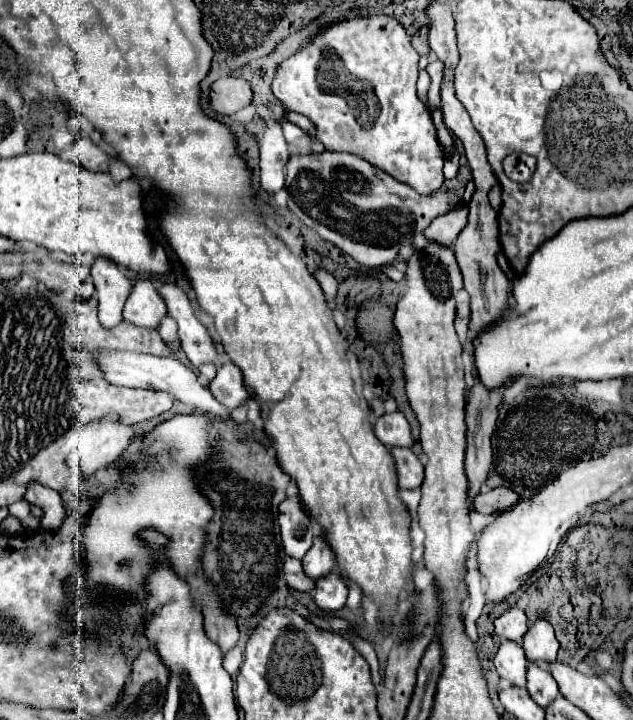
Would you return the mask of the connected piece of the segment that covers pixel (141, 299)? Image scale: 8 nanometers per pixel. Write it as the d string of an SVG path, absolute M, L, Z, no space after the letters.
M137 280L125 304L123 318L141 328L159 328L167 316L167 306L151 280Z

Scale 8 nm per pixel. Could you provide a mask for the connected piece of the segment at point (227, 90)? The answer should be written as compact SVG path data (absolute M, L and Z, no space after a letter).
M221 78L211 84L211 92L209 92L211 110L223 116L231 116L237 110L249 106L251 98L253 92L249 82L239 78Z

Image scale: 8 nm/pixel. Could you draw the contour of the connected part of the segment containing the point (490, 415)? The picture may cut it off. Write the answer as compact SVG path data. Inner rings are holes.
M473 368L473 388L469 390L469 396L467 396L467 406L465 406L465 412L467 412L467 458L465 458L465 470L467 470L467 476L469 476L469 482L471 482L471 490L469 490L469 502L477 496L483 480L487 478L489 470L491 470L491 434L495 430L495 422L497 422L497 410L499 410L499 404L501 404L501 396L503 392L513 384L513 382L507 382L505 386L499 386L497 390L485 390L485 386L481 384L481 380L477 378L477 372Z

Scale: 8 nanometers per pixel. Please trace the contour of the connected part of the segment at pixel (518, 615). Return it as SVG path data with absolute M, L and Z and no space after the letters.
M509 608L495 620L495 634L501 638L509 638L513 642L521 644L521 638L527 630L527 616L519 608Z

